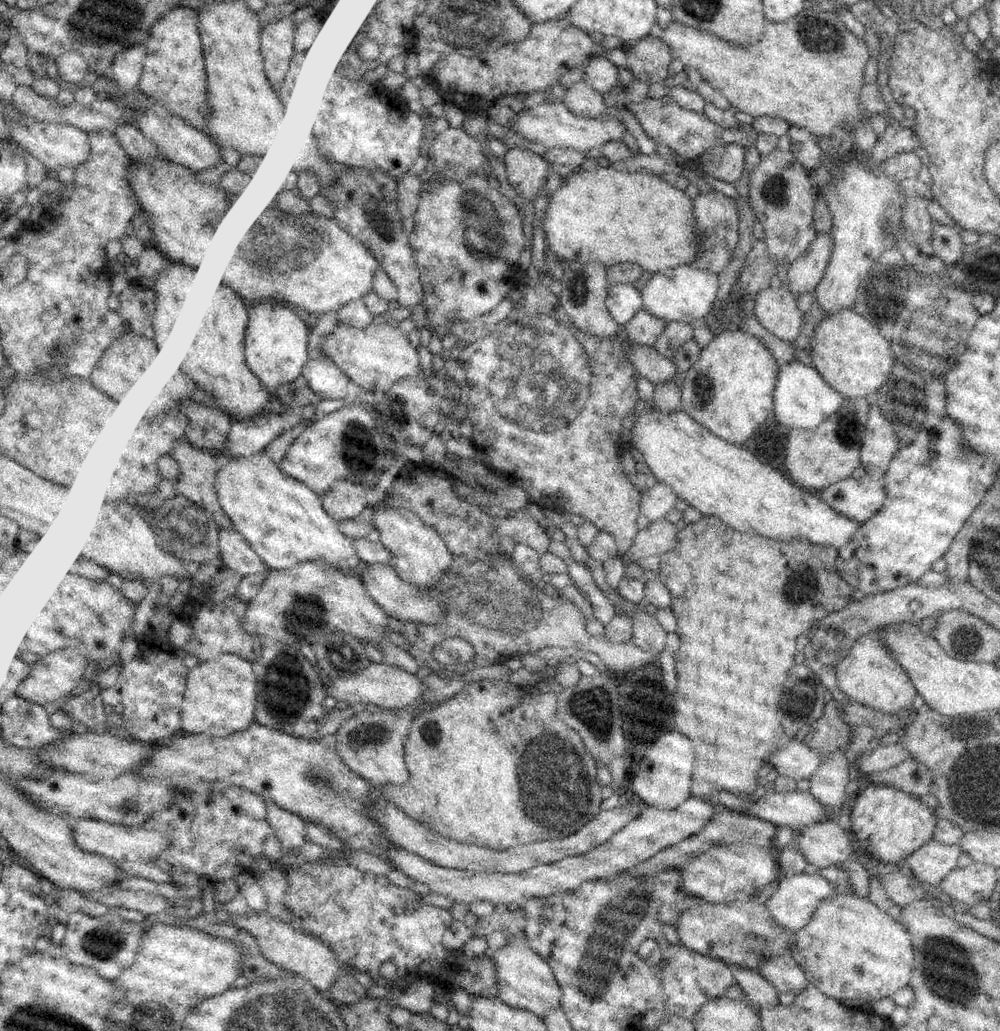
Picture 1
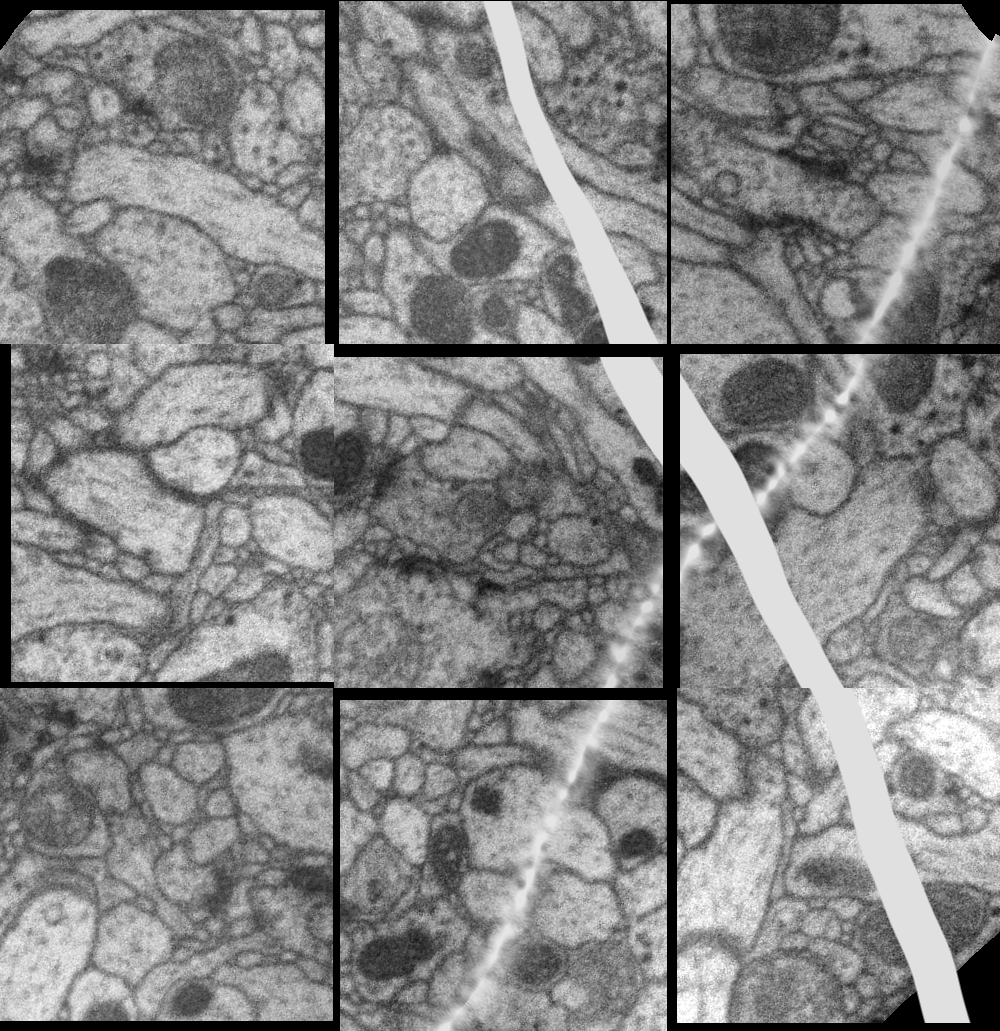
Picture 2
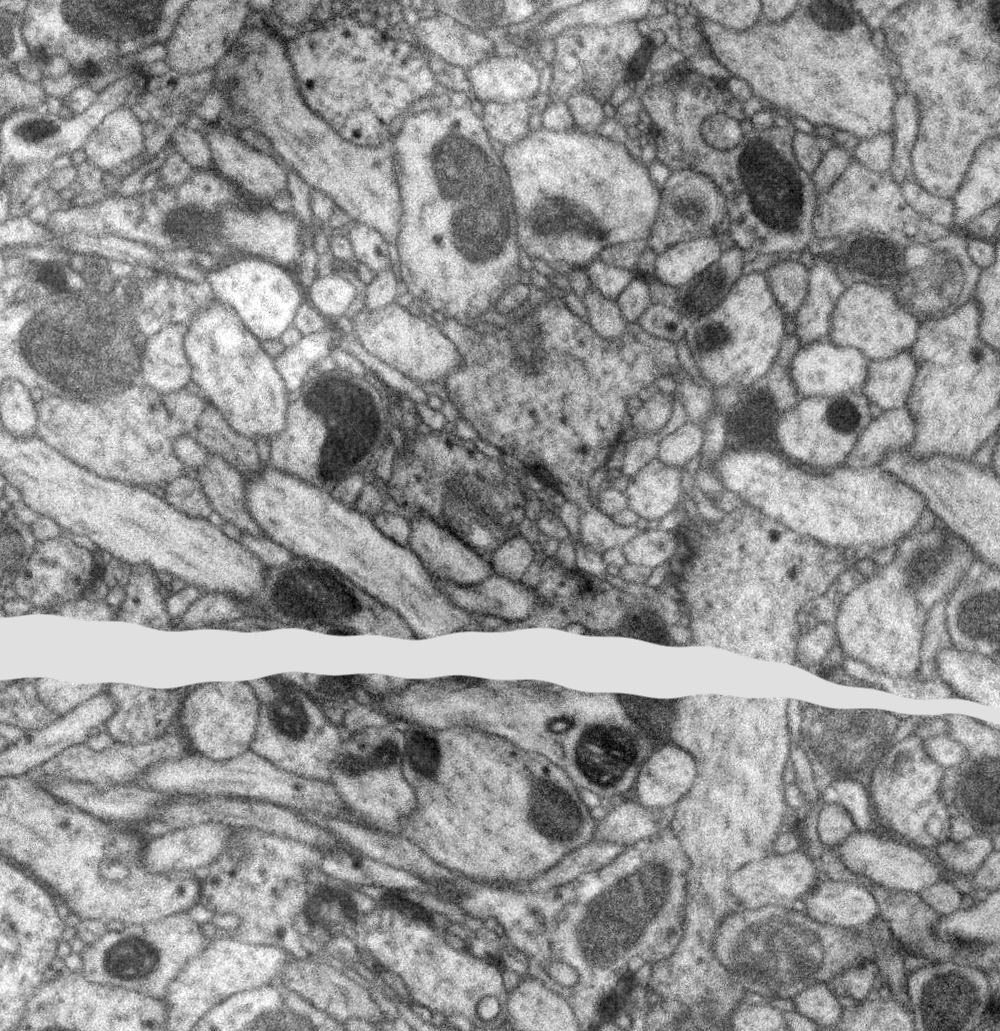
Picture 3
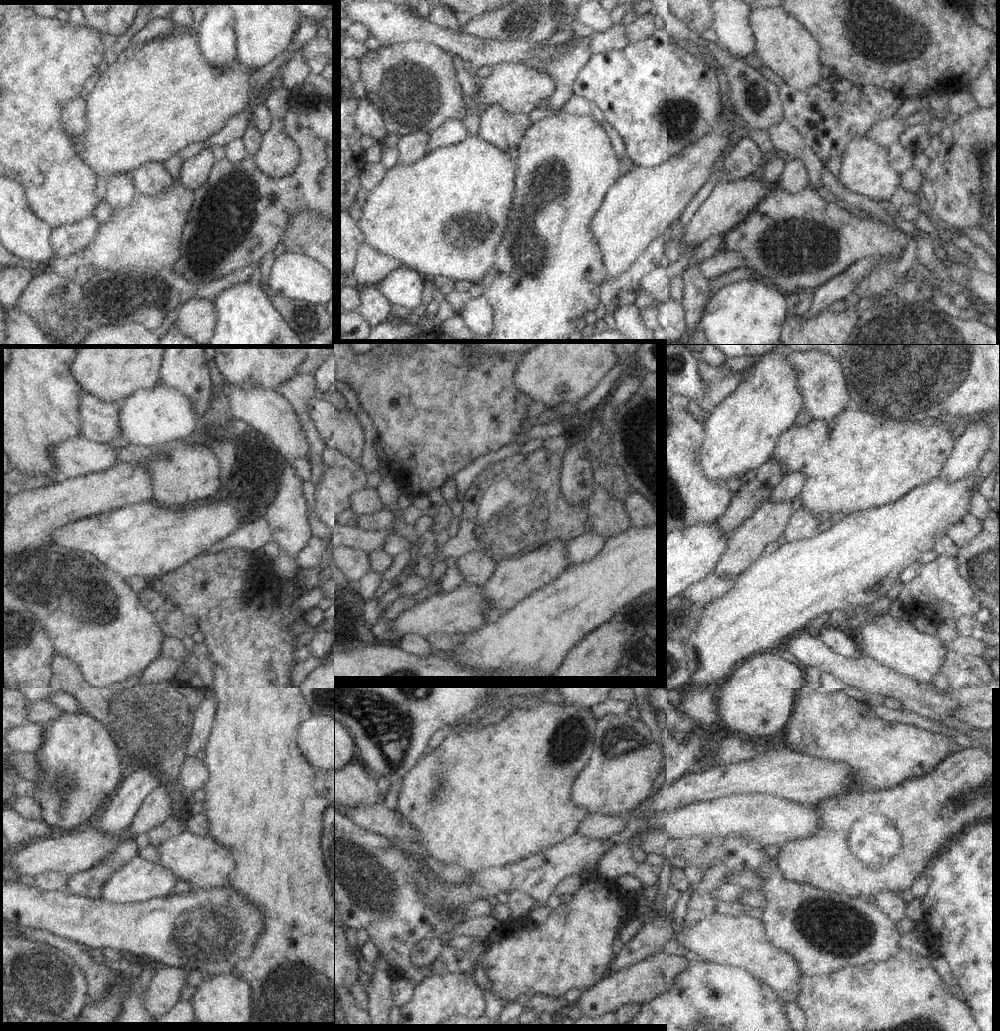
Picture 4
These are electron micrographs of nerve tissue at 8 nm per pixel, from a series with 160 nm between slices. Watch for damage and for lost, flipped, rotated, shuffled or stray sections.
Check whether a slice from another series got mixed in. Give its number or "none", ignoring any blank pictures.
none

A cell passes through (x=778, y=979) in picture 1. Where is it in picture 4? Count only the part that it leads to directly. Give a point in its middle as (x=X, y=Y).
(x=165, y=989)

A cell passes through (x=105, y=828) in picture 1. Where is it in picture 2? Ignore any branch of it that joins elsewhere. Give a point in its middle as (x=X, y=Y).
(x=539, y=43)

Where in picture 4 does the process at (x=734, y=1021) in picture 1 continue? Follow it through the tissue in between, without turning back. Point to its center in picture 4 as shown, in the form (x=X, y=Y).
(x=225, y=1002)

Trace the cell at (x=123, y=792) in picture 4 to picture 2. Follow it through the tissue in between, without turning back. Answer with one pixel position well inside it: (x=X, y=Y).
(x=923, y=594)

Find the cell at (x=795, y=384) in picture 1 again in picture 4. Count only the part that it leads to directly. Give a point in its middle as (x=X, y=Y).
(x=148, y=417)

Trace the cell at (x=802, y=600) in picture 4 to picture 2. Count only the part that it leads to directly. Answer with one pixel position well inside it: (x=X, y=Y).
(x=250, y=225)

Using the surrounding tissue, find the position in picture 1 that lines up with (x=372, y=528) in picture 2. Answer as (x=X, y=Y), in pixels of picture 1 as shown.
(x=431, y=448)

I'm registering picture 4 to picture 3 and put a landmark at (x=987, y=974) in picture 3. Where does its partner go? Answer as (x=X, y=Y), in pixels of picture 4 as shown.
(x=13, y=954)

